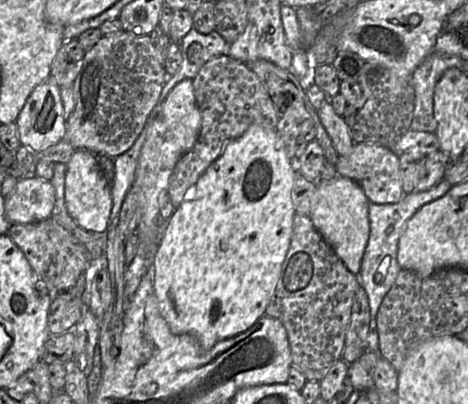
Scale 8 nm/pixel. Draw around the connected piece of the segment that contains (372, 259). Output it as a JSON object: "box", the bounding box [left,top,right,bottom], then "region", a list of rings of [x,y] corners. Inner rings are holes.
{"box":[358,179,452,351],"region":[[[442,179],[439,184],[430,190],[405,195],[395,204],[374,204],[370,202],[368,209],[370,233],[358,274],[360,284],[368,296],[370,308],[367,351],[379,351],[377,312],[385,295],[391,289],[397,275],[402,270],[397,261],[397,250],[399,238],[404,232],[407,222],[423,205],[443,197],[451,187],[452,185],[447,180]]]}

